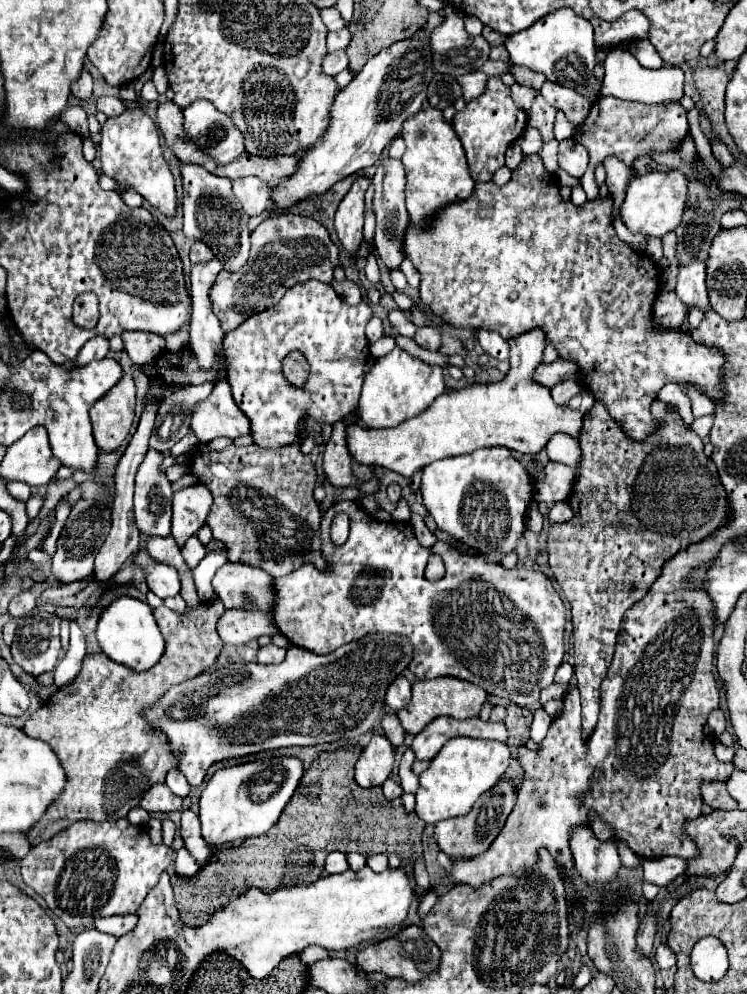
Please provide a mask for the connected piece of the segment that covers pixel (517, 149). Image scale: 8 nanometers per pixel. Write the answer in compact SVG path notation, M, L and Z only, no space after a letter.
M511 144L511 148L509 148L509 150L507 150L507 154L505 154L505 160L507 160L507 166L509 166L511 170L515 170L515 168L517 168L517 164L523 160L521 146L519 146L519 144Z

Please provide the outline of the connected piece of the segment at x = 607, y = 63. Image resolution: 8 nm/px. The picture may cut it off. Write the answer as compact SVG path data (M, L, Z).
M613 48L607 52L603 60L605 78L603 78L603 96L615 96L619 100L635 100L643 104L657 104L657 102L679 102L683 96L683 70L675 66L663 66L659 70L643 68L629 50Z

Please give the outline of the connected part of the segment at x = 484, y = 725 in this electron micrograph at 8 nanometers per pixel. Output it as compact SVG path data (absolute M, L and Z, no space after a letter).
M435 718L431 724L427 724L415 738L411 748L415 750L417 760L431 760L437 756L441 746L455 736L469 736L469 738L493 738L493 740L507 740L507 728L505 724L497 722L483 722L479 718Z

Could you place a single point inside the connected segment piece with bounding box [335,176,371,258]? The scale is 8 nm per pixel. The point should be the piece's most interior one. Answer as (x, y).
(349, 219)

